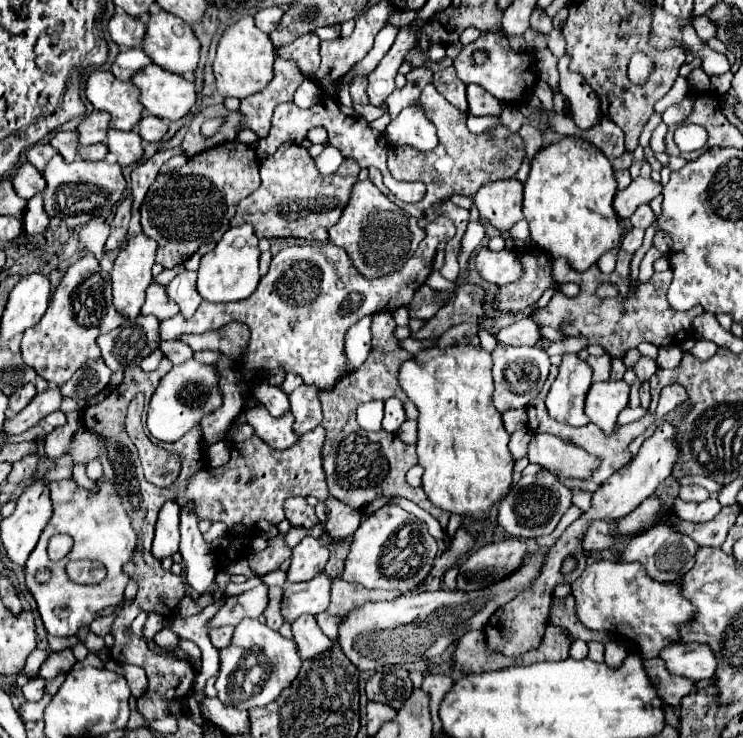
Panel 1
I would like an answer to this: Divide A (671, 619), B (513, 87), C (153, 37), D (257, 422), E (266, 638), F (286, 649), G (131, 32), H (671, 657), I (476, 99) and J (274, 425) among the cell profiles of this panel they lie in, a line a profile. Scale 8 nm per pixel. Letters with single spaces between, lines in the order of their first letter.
A
B
C
D J
E F
G
H
I

